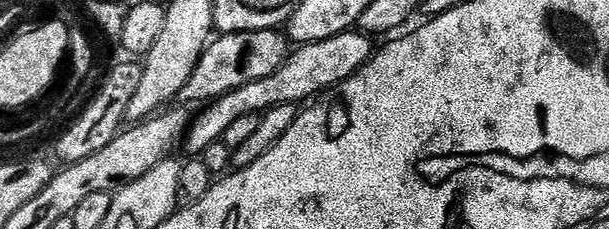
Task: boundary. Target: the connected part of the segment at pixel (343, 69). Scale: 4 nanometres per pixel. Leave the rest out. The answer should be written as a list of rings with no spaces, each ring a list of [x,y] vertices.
[[[350,29],[335,37],[327,37],[323,41],[300,44],[290,54],[289,60],[279,69],[275,69],[275,73],[271,73],[271,77],[263,81],[251,81],[251,85],[243,85],[243,89],[235,89],[222,99],[215,99],[208,104],[202,110],[205,112],[190,122],[183,136],[183,147],[185,143],[186,149],[191,153],[190,156],[200,156],[207,149],[207,145],[224,140],[227,125],[231,125],[235,117],[261,115],[270,107],[288,103],[301,105],[324,92],[332,91],[343,81],[347,81],[347,77],[351,77],[359,68],[365,66],[365,62],[375,53],[373,43],[374,40],[364,31]]]

